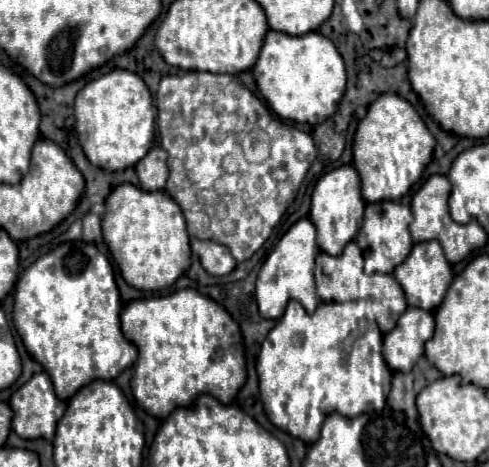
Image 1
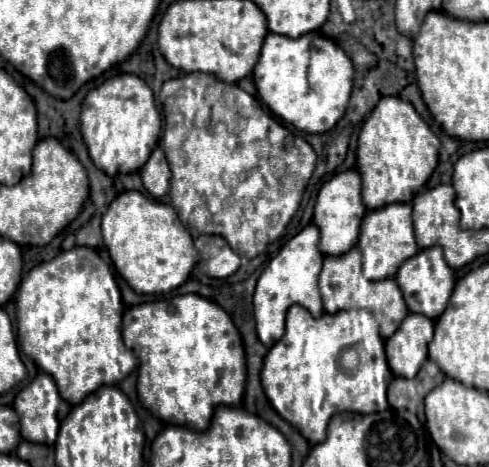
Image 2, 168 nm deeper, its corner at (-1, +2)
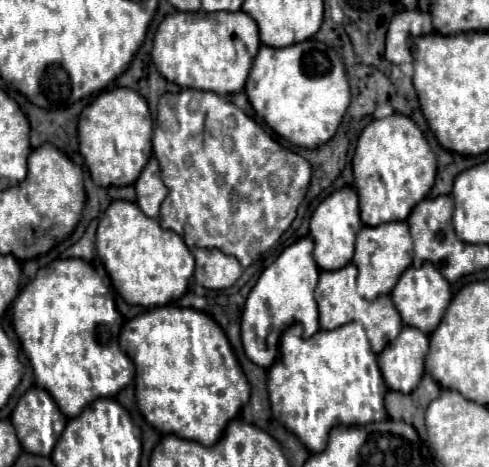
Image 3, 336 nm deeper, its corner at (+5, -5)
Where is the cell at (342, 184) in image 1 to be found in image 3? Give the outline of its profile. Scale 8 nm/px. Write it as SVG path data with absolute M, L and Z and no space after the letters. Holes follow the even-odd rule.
M342 187L328 195L312 213L310 219L310 237L314 239L314 259L320 269L332 271L336 267L344 267L352 261L356 231L360 231L362 221L358 213L358 195L352 187Z

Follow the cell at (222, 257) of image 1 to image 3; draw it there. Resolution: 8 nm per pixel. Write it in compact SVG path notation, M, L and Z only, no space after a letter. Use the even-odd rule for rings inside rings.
M192 249L192 255L196 259L194 281L206 289L228 289L242 275L240 263L218 249Z

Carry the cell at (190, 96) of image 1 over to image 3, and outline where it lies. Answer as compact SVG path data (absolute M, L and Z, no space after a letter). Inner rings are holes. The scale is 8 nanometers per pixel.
M182 89L178 93L164 93L158 101L158 117L156 117L156 129L154 129L154 137L152 137L152 147L154 147L154 157L160 163L160 171L164 175L164 185L168 187L168 197L162 203L160 209L160 225L164 229L176 231L186 245L192 247L208 247L208 249L220 249L226 255L232 255L238 259L238 263L242 267L248 267L250 263L254 263L262 253L266 253L280 237L282 233L290 227L290 223L296 217L298 205L302 203L308 183L310 183L310 163L300 157L298 153L286 149L284 145L280 145L270 133L266 133L266 129L262 125L258 125L252 117L248 117L240 107L236 107L232 101L228 101L222 95L216 95L212 91L198 91L198 89Z

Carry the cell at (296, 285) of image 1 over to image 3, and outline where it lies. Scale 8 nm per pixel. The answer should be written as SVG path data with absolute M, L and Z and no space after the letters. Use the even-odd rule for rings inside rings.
M302 237L290 247L286 247L280 257L264 269L260 275L258 283L250 291L244 313L242 313L242 343L244 343L244 353L246 357L260 365L260 367L270 367L276 361L276 345L280 341L282 331L292 325L292 323L302 323L304 327L304 337L314 335L320 325L318 325L318 307L314 301L314 287L318 283L320 267L316 265L314 257L314 243L310 237Z

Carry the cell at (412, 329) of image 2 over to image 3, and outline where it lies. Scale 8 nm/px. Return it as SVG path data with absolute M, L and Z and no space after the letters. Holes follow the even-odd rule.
M402 327L400 335L378 355L378 365L392 391L410 393L424 375L428 335L416 327Z

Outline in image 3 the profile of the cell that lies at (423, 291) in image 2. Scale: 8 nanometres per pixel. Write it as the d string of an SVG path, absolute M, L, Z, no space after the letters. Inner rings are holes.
M426 261L418 269L408 267L402 273L402 277L398 279L398 283L390 295L392 295L392 301L396 303L396 309L400 311L404 325L416 327L416 329L424 331L426 335L436 329L436 323L440 323L440 319L442 319L442 315L444 315L444 311L452 299L450 283L440 275L440 271L436 271L436 267L432 267L430 261Z

